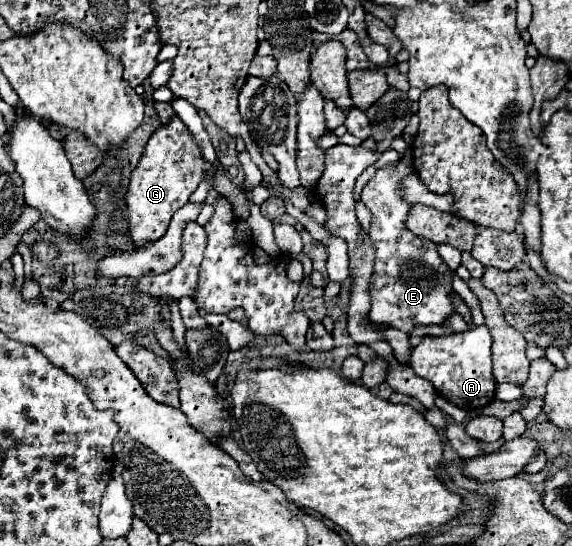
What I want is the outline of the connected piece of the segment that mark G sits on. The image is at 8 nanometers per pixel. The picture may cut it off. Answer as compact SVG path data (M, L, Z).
M173 116L167 124L159 126L149 138L137 168L131 172L131 182L125 196L133 242L137 246L145 246L147 242L161 238L173 214L183 204L187 204L189 196L195 192L205 174L207 168L203 160L203 150L195 136L187 130L185 122L179 116Z

